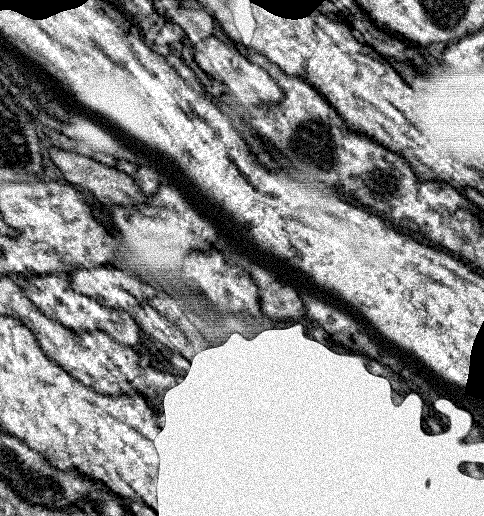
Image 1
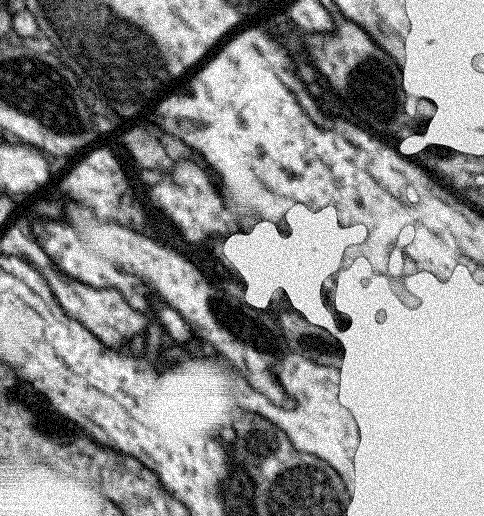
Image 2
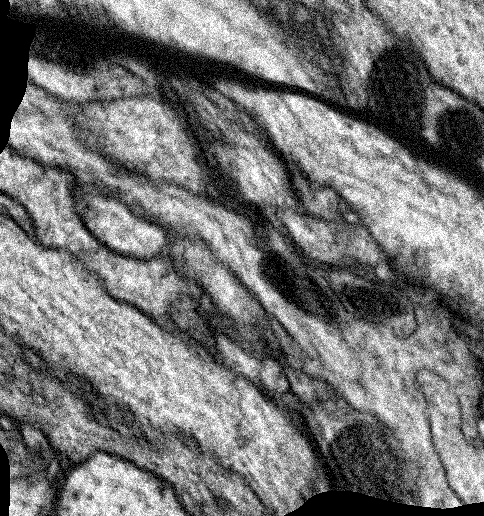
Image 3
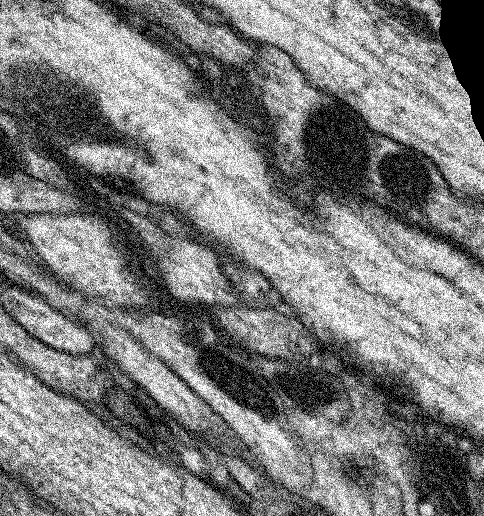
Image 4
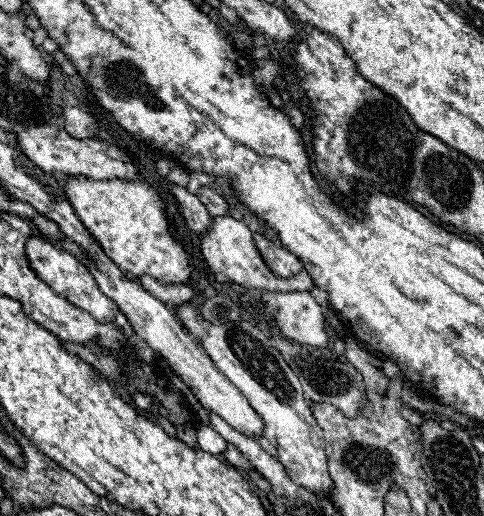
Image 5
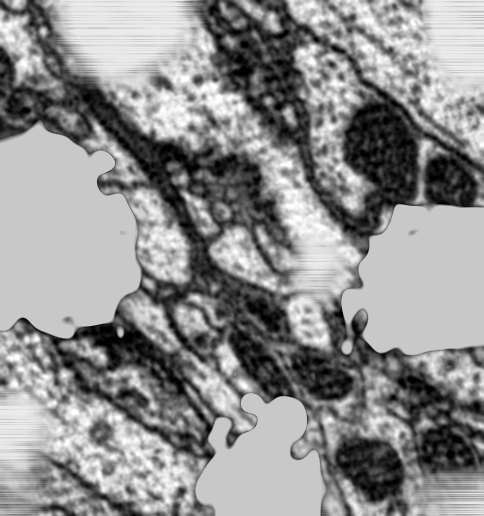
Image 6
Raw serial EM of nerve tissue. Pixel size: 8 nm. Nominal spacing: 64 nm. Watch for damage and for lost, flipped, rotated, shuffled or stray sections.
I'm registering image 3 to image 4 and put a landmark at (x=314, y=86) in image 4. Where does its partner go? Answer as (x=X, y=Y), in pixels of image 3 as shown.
(x=381, y=28)

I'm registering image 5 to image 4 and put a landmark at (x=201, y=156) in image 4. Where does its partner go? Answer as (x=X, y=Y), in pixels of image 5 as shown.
(x=245, y=133)

